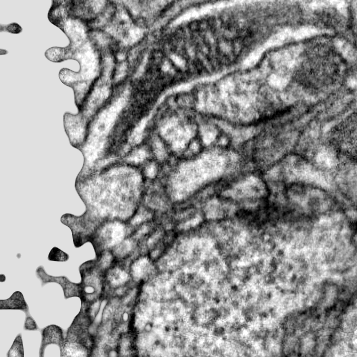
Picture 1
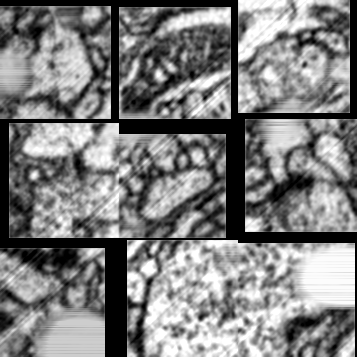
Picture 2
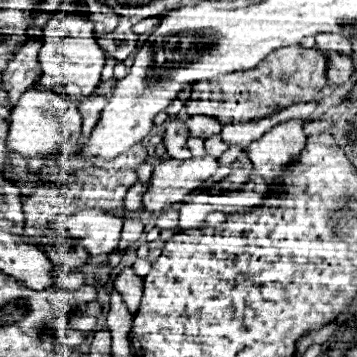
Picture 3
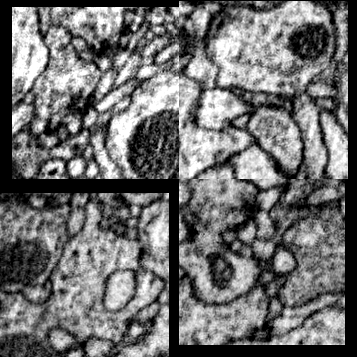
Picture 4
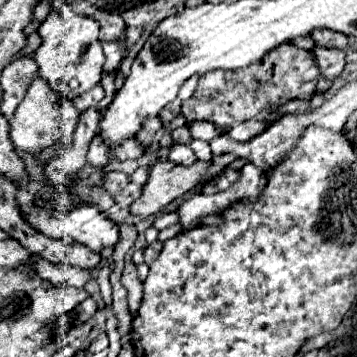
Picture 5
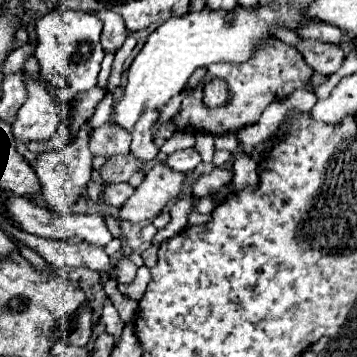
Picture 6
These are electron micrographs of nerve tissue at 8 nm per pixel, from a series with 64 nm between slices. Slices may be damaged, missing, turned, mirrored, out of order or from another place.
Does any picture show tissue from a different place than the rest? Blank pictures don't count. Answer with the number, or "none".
4

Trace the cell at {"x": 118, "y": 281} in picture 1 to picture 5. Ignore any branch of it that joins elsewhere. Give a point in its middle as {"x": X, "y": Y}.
{"x": 129, "y": 278}

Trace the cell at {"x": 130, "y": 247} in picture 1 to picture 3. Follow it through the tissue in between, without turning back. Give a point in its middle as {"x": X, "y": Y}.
{"x": 99, "y": 233}

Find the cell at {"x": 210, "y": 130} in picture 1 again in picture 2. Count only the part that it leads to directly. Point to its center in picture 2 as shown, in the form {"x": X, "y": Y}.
{"x": 198, "y": 154}

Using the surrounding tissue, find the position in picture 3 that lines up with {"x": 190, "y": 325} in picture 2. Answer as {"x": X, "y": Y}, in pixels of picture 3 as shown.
{"x": 182, "y": 324}

